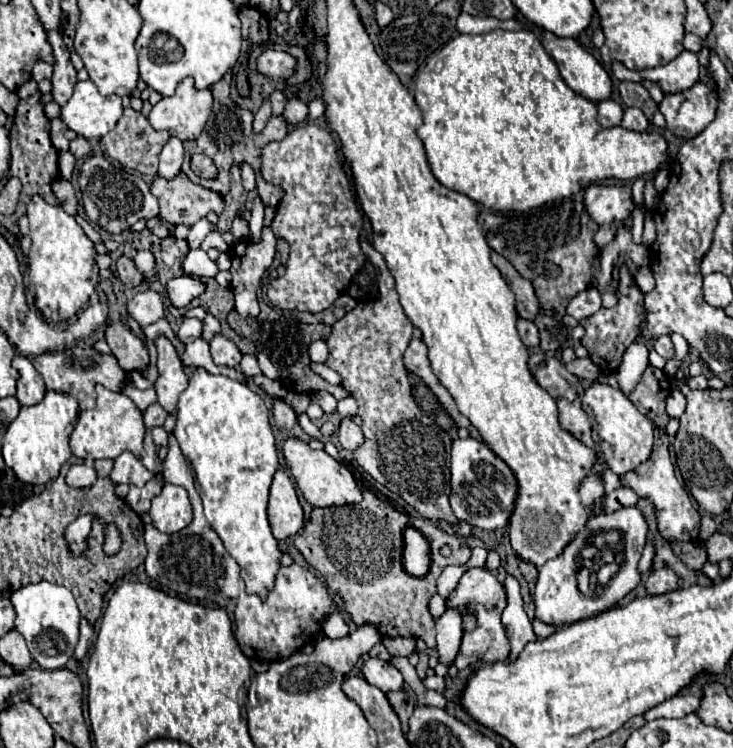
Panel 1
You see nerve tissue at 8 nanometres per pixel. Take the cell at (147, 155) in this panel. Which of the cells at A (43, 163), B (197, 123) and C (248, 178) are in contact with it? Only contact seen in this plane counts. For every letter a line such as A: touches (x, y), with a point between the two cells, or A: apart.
A: apart
B: touches (155, 128)
C: apart

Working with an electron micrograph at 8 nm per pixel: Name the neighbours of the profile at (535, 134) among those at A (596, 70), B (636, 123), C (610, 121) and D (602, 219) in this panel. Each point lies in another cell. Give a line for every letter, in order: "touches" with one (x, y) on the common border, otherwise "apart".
A: touches (562, 77)
B: touches (632, 129)
C: touches (599, 122)
D: touches (589, 184)

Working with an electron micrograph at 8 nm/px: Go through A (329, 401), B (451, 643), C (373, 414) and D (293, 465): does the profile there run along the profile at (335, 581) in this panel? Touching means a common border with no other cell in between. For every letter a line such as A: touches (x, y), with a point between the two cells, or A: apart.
A: apart
B: touches (435, 634)
C: touches (426, 518)
D: touches (342, 505)

